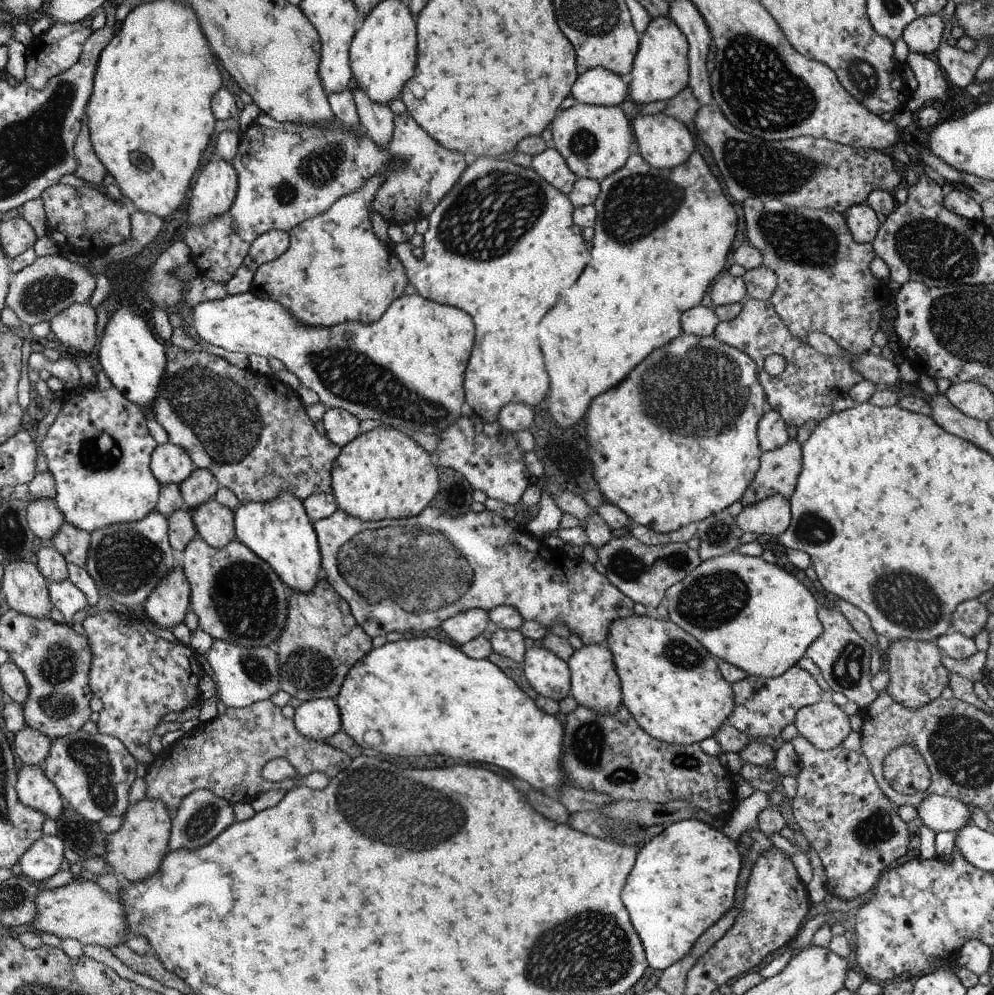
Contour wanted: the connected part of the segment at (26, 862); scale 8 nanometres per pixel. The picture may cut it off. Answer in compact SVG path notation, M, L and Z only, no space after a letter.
M44 836L20 858L22 874L43 884L52 878L64 862L64 844L58 836Z

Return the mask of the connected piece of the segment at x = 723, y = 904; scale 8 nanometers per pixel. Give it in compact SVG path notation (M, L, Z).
M694 817L673 823L639 849L622 888L621 899L654 971L664 970L682 960L694 942L732 908L741 868L738 842Z

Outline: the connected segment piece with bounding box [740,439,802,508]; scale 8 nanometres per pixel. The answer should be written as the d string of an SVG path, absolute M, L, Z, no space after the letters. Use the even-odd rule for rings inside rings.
M794 440L774 451L762 451L760 467L752 484L748 486L740 500L742 508L754 506L768 496L780 494L784 498L792 497L798 474L802 470L801 445Z

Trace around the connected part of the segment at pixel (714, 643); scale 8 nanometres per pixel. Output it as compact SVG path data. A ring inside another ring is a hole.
M736 551L702 561L682 581L666 591L669 619L696 638L712 657L744 670L751 676L777 678L806 655L808 648L822 635L823 625L817 616L819 606L810 590L792 574L769 564L762 557L744 556Z

